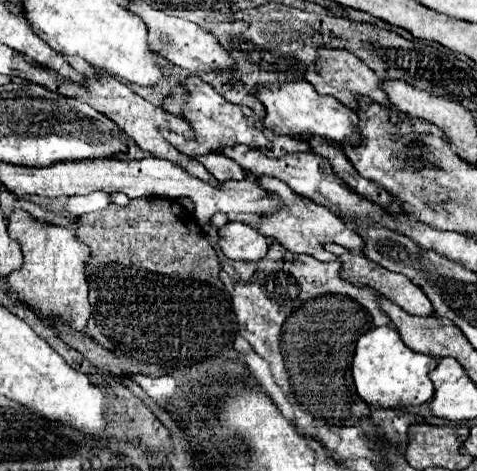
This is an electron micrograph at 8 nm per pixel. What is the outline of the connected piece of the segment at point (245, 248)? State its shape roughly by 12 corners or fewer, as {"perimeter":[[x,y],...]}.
{"perimeter":[[245,223],[219,229],[229,259],[261,261],[269,239]]}

